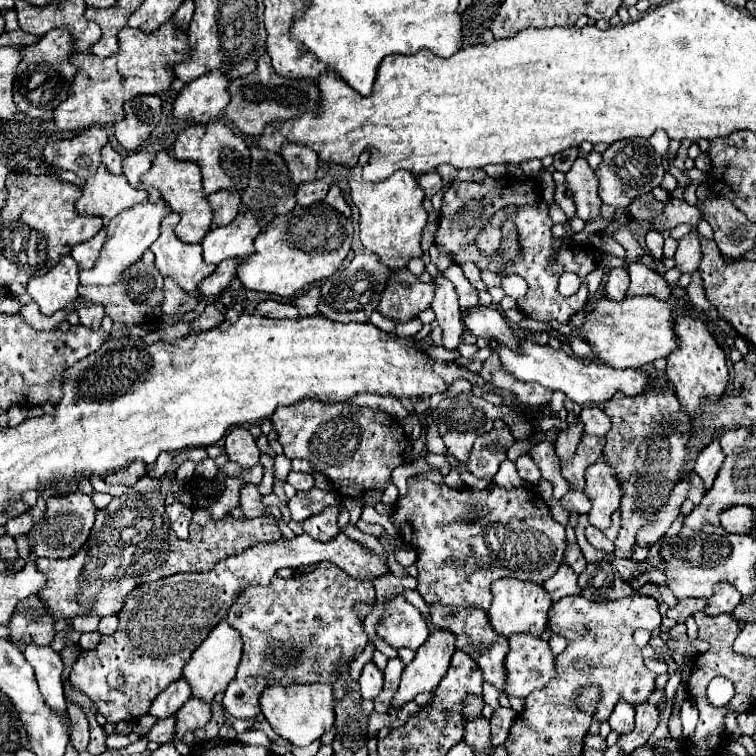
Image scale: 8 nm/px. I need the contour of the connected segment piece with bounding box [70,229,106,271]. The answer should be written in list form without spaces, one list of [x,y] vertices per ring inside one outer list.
[[[102,229],[98,235],[94,235],[88,243],[78,243],[74,249],[72,249],[72,257],[74,261],[78,263],[78,269],[90,269],[94,267],[96,259],[98,259],[98,251],[102,249],[102,243],[106,241],[106,231]]]

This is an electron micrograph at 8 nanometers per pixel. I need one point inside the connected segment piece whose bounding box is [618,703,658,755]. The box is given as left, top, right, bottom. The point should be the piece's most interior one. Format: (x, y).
(646, 715)

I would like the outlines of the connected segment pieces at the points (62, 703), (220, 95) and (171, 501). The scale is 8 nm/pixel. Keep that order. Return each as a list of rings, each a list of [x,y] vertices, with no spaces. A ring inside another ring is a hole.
[[[28,645],[24,651],[24,657],[34,667],[36,681],[46,703],[60,715],[66,715],[66,697],[64,697],[62,679],[60,679],[62,675],[60,655],[52,651],[52,647]]]
[[[212,71],[194,79],[178,93],[172,105],[172,115],[192,123],[208,123],[216,119],[230,101],[226,87],[228,79],[220,71]]]
[[[172,495],[166,497],[166,513],[170,517],[172,529],[180,539],[188,537],[188,525],[192,521],[192,509],[186,507],[180,499],[174,499]]]

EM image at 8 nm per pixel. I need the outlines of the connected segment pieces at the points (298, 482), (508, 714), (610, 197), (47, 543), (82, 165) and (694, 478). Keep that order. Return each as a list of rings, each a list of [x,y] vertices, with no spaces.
[[[290,471],[286,481],[298,489],[298,491],[304,491],[304,489],[312,489],[314,487],[314,477],[310,473],[296,473],[296,471]]]
[[[498,707],[498,709],[494,711],[494,715],[490,717],[490,733],[492,733],[492,735],[490,735],[490,743],[492,743],[492,747],[504,745],[514,717],[516,717],[516,713],[514,713],[512,709]]]
[[[636,137],[636,139],[616,141],[602,153],[602,163],[596,169],[598,195],[602,203],[614,209],[626,209],[634,199],[658,187],[662,183],[662,175],[664,175],[664,169],[660,163],[660,155],[652,149],[652,145],[646,139]]]
[[[80,491],[68,493],[64,497],[50,495],[46,499],[44,523],[40,519],[28,533],[32,555],[34,557],[50,557],[50,559],[70,559],[72,555],[76,555],[88,539],[88,533],[94,523],[94,513],[96,513],[96,507],[94,507],[90,495],[84,495]]]
[[[90,127],[80,135],[64,141],[52,141],[44,147],[42,161],[62,171],[72,171],[80,179],[88,179],[100,165],[100,149],[108,143],[102,127]]]
[[[688,473],[688,479],[690,479],[690,489],[688,489],[688,499],[692,503],[700,503],[702,501],[702,495],[704,495],[704,483],[702,479],[696,475],[696,473]]]

